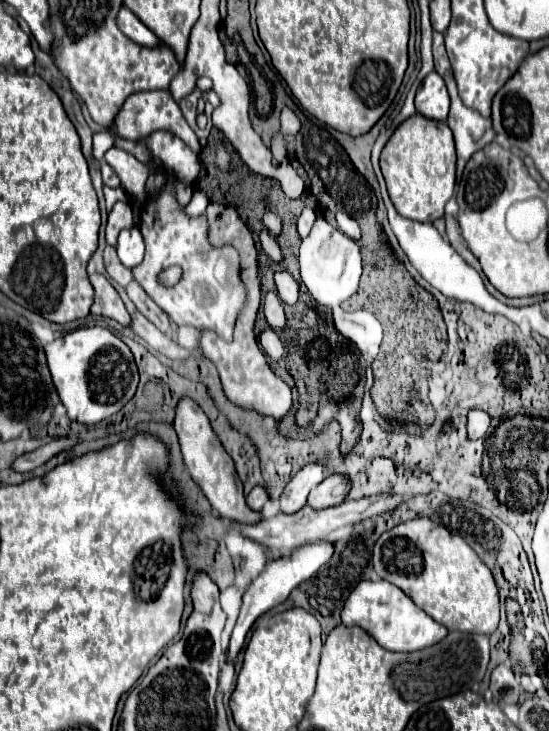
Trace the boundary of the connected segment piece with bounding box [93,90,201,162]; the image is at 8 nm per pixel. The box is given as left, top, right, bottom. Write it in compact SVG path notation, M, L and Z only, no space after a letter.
M155 90L155 92L141 92L141 94L129 96L125 100L125 104L121 106L119 114L115 116L113 126L109 130L103 130L103 132L93 134L93 156L101 162L103 156L105 156L105 152L115 146L115 140L117 138L123 138L123 140L143 140L145 136L149 136L155 130L167 130L167 132L177 134L195 154L199 154L199 150L201 150L199 138L195 136L195 132L185 122L183 114L181 114L177 102L171 98L171 94L169 92L163 92L163 90Z

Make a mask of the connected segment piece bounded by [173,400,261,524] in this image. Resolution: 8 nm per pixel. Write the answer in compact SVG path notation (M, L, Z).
M183 400L177 406L177 416L175 416L173 426L175 426L175 432L179 436L185 466L187 466L191 478L195 480L195 484L201 488L201 492L211 502L213 510L217 510L225 520L235 520L235 522L245 522L245 524L253 524L253 522L261 520L261 514L253 512L247 506L245 496L243 496L241 486L239 486L241 482L237 478L235 464L231 460L231 456L227 454L227 450L223 448L217 434L213 432L207 414L193 400Z

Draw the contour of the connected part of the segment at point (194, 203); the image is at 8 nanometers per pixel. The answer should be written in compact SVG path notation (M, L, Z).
M195 192L193 198L191 198L191 202L183 208L183 212L187 216L203 216L205 214L205 208L207 208L205 200L207 200L207 196L201 196L201 192Z

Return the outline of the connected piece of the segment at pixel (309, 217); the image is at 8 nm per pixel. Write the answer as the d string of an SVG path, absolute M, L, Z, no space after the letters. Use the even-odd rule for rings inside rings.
M305 208L305 210L303 210L303 214L301 214L301 216L299 216L299 220L297 220L297 228L299 228L301 238L309 236L309 232L311 232L313 224L315 224L315 210Z

